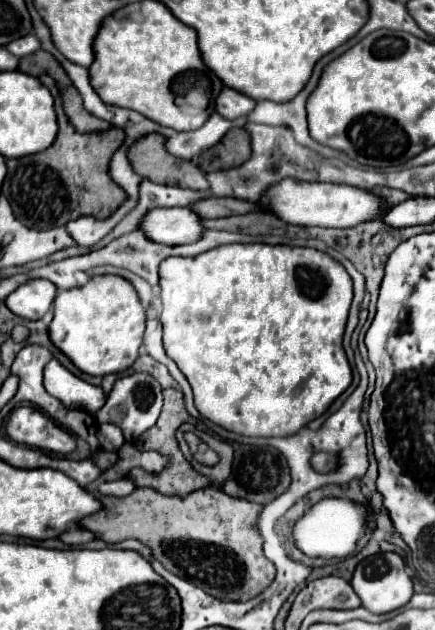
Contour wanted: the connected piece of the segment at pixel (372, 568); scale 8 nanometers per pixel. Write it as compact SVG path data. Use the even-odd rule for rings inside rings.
M379 552L379 554L373 554L373 556L365 558L363 562L359 562L359 566L355 568L351 586L357 592L357 596L361 598L363 606L373 614L387 614L387 612L399 610L405 604L409 604L409 600L415 594L413 580L405 570L405 562L395 552Z

